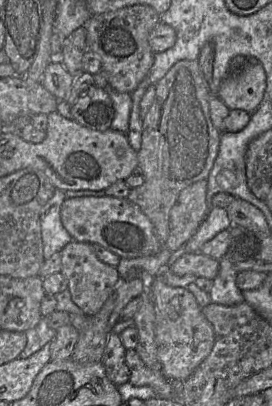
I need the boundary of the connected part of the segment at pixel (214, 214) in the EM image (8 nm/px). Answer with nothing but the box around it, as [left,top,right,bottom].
[184,207,232,253]

